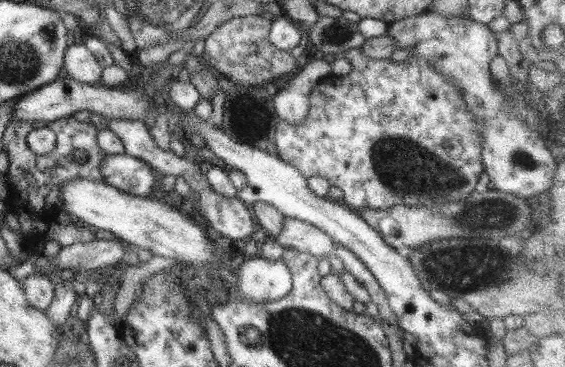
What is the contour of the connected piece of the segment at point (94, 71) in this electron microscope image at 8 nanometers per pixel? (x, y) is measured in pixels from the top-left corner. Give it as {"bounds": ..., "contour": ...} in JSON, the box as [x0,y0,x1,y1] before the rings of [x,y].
{"bounds":[62,43,102,85],"contour":[[[83,43],[66,46],[62,68],[68,78],[88,85],[94,82],[99,83],[100,73],[102,73],[100,65],[95,62]]]}

